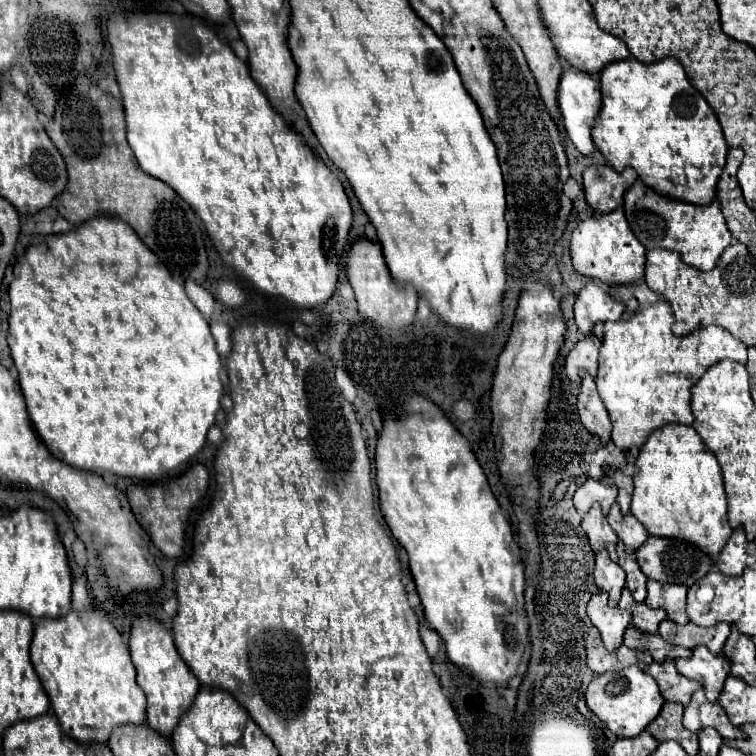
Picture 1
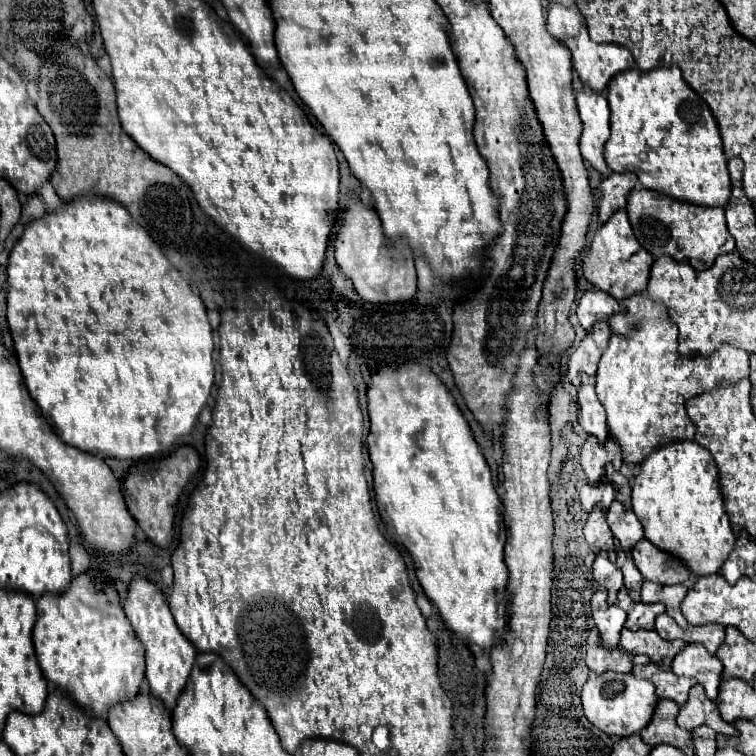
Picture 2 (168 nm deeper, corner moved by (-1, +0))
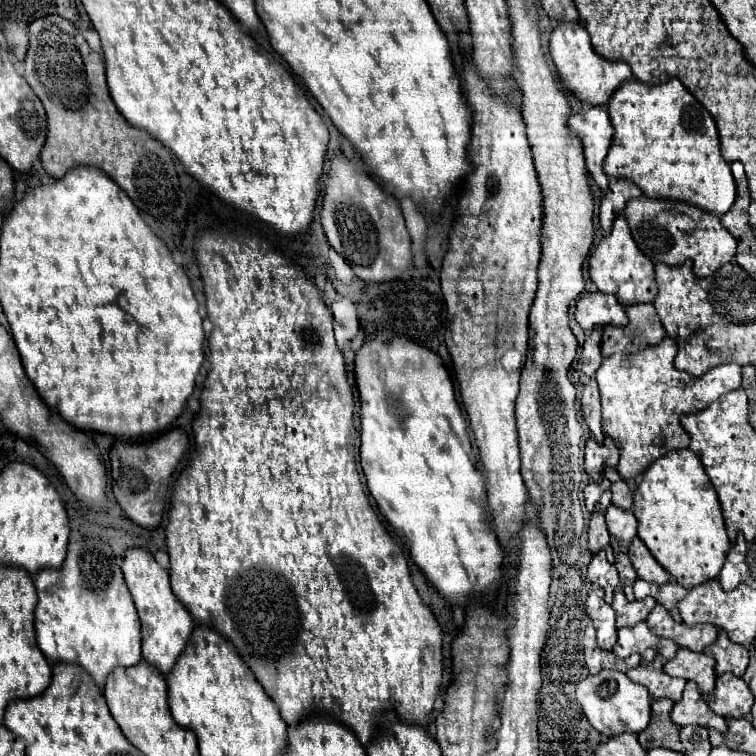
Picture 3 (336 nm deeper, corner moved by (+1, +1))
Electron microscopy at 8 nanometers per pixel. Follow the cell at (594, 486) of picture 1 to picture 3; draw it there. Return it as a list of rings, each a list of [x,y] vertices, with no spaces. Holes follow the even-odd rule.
[[[607,479],[601,483],[587,483],[583,489],[583,495],[585,495],[585,505],[589,513],[593,513],[595,505],[601,505],[601,511],[605,511],[611,505],[611,489]]]

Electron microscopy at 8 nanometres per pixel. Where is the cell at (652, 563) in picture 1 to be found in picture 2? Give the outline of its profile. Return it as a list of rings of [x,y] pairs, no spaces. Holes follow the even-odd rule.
[[[639,540],[633,548],[633,562],[645,580],[657,584],[689,584],[689,568],[675,556],[655,548],[649,540]]]

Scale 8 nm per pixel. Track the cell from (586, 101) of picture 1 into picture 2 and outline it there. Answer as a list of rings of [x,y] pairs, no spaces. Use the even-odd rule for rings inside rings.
[[[583,88],[575,94],[579,116],[583,120],[583,136],[581,136],[581,154],[583,158],[605,178],[609,176],[609,168],[603,158],[603,146],[609,140],[609,106],[605,96],[593,92],[591,88]]]

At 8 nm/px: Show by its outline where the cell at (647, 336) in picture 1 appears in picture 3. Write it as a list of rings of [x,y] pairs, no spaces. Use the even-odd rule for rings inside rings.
[[[665,337],[661,343],[639,353],[613,353],[603,359],[595,373],[603,405],[603,431],[619,443],[621,459],[617,471],[623,479],[641,475],[651,461],[673,449],[689,447],[689,435],[683,431],[679,417],[689,411],[701,411],[721,395],[741,387],[741,365],[737,363],[723,363],[703,377],[691,377],[689,373],[675,369],[675,355],[675,341]],[[655,435],[663,435],[665,445],[655,447]]]

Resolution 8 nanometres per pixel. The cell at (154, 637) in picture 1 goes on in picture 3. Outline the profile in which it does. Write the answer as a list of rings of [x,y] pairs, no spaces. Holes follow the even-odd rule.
[[[129,549],[123,559],[123,575],[125,583],[131,591],[135,609],[141,619],[141,635],[143,635],[143,659],[155,667],[161,675],[169,675],[175,661],[183,653],[183,649],[189,643],[191,631],[195,627],[191,615],[187,609],[175,599],[171,585],[169,585],[169,573],[157,565],[153,555],[145,549]]]

